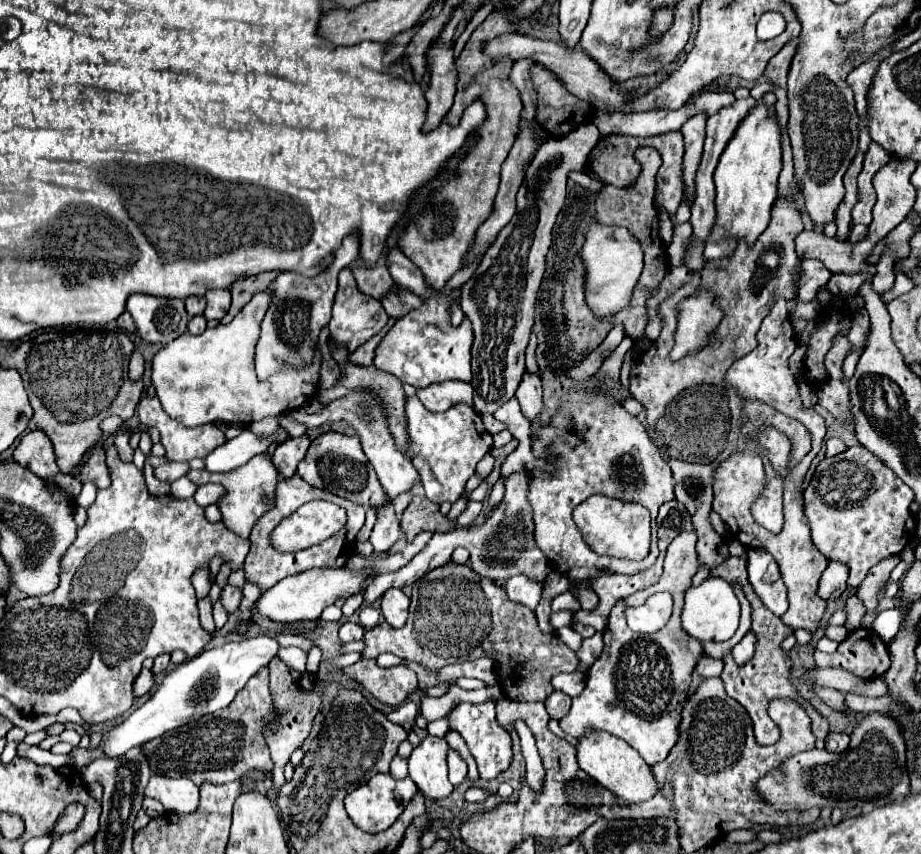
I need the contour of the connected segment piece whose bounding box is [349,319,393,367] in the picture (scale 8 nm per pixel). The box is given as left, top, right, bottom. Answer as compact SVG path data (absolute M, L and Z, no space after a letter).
M389 319L389 323L385 325L385 329L379 333L379 335L375 335L373 339L369 339L367 343L363 343L353 355L349 355L349 361L353 363L353 365L361 365L361 367L371 367L373 365L373 357L375 357L375 347L379 345L379 339L385 335L385 331L391 327L391 323L393 323L393 319Z

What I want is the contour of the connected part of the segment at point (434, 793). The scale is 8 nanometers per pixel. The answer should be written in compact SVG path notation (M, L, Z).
M427 735L409 757L409 777L429 799L443 799L453 791L447 777L449 743L441 737Z

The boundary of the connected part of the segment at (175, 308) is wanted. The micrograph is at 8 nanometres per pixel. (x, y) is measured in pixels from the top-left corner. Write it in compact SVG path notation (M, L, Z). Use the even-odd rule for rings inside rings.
M131 295L127 311L133 315L141 337L147 343L171 343L179 335L187 333L189 315L181 299L163 299L151 295Z

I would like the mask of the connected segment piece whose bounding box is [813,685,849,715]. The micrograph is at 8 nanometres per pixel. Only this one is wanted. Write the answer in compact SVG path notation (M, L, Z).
M815 685L813 691L815 691L815 695L817 695L823 703L827 703L829 707L833 707L835 711L849 715L849 709L845 707L845 695L847 695L847 693L837 691L837 689L831 689L831 687L821 687L821 685Z

